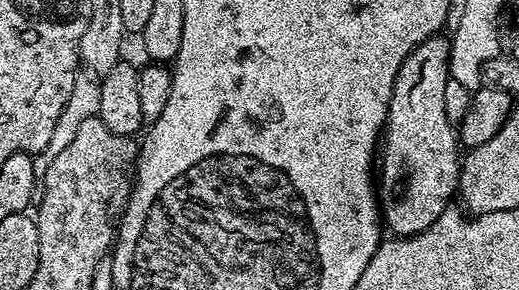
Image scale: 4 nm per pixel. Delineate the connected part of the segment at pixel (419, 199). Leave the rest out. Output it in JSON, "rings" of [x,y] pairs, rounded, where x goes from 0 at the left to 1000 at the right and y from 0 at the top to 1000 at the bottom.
{"rings":[[[838,124],[817,138],[803,159],[796,179],[771,221],[771,248],[763,262],[763,290],[755,317],[755,345],[751,369],[744,390],[744,428],[740,438],[740,503],[744,510],[732,531],[732,559],[736,545],[736,641],[732,628],[732,738],[740,755],[740,779],[753,810],[788,814],[792,807],[807,807],[817,800],[817,786],[825,786],[832,772],[840,772],[840,759],[848,745],[848,731],[855,731],[861,710],[877,693],[882,659],[882,603],[890,593],[890,566],[886,555],[886,462],[879,445],[877,424],[867,421],[861,376],[857,372],[857,293],[863,290],[867,262],[867,141],[865,128]]]}

